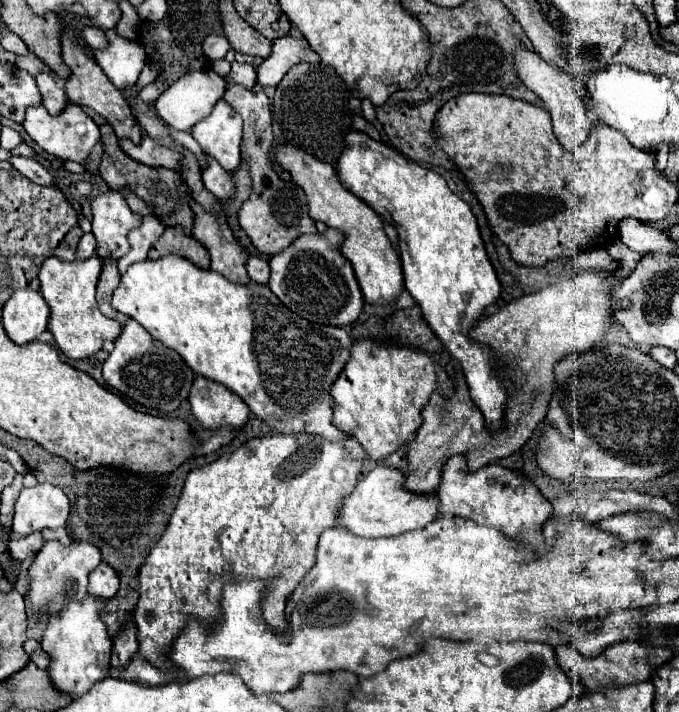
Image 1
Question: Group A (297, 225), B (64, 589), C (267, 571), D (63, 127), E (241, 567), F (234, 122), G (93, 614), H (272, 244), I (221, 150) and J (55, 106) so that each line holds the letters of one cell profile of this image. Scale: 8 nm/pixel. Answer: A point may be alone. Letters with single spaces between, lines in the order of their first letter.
A H
B
C E
D
F I
G
J

